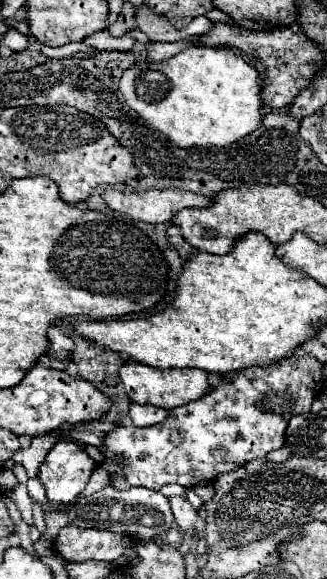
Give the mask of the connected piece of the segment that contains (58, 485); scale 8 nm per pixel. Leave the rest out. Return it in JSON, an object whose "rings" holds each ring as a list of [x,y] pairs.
{"rings":[[[60,441],[40,465],[38,479],[46,487],[50,505],[72,505],[84,491],[96,463],[72,441]]]}

